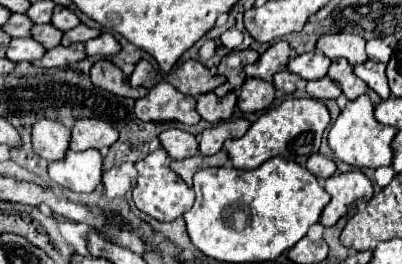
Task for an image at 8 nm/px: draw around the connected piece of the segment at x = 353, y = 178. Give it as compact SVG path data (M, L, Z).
M352 170L346 174L334 174L326 180L326 192L332 196L328 206L324 208L320 216L322 226L334 226L350 208L354 202L364 200L368 202L374 194L372 182L360 172Z

